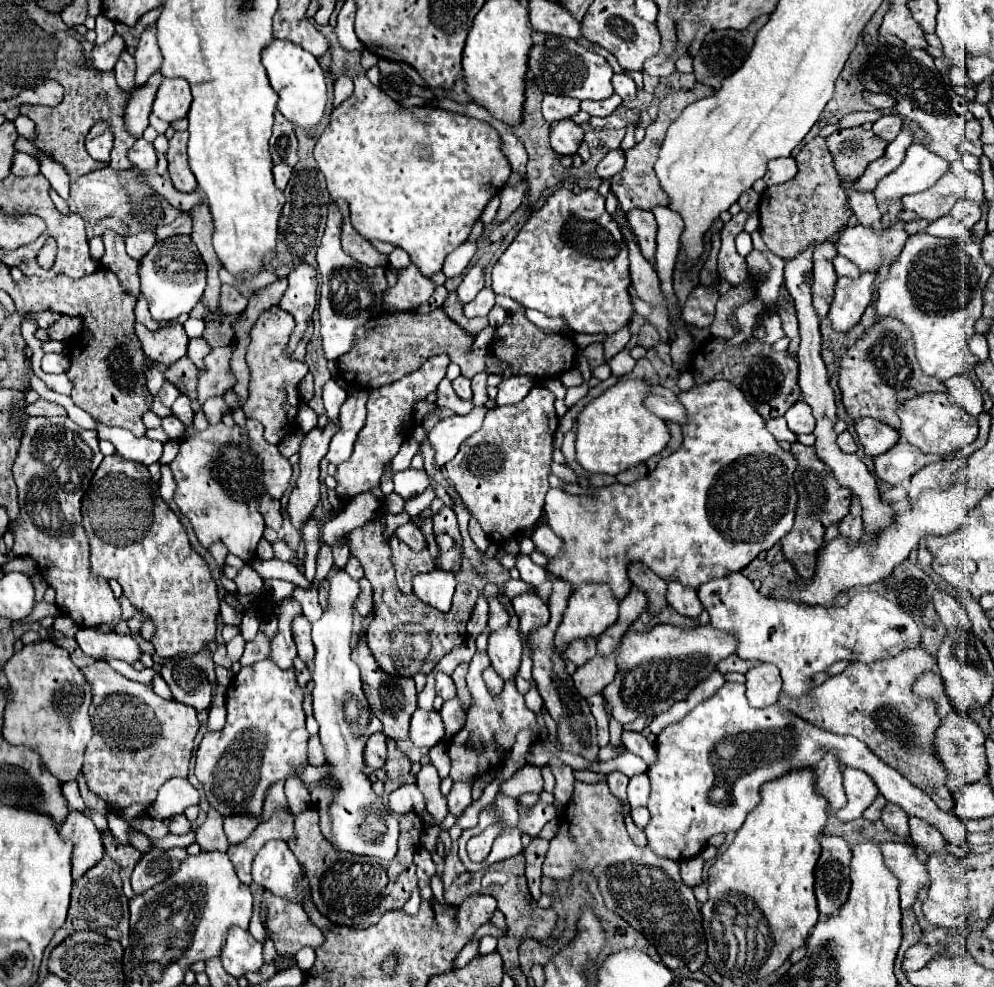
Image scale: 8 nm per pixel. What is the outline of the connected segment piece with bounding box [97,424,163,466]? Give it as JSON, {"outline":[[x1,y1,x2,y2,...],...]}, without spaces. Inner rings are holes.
{"outline":[[99,424,97,428,99,438,113,442,113,446,119,452,119,444,121,444,121,454,129,460,135,460,139,464,149,466,158,462,162,452,163,443,147,438,147,436,133,436,129,430,123,428,107,428,105,424]]}

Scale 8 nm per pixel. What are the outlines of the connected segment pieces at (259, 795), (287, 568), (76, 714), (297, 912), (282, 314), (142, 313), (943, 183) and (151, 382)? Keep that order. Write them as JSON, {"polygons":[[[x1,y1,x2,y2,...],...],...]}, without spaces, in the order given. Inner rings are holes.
{"polygons":[[[271,658,253,666,243,666,227,688,227,722,223,730,207,732,197,750,195,776,205,788,211,806,223,814,261,816,267,788,277,780,295,774,295,766,305,768,309,734,301,708,303,690,297,684,295,668,281,670]],[[273,558,273,560,255,560,251,566,259,572,259,576,263,580,281,579,293,582,295,586,309,586,303,572,289,562,281,562,281,560]],[[51,640,27,644,5,664,5,676,13,690,13,700,5,708,3,736,9,744,23,744,39,752,45,766,61,782,75,780,85,756,85,746,93,734,89,704,91,690,81,670,71,662,69,652]],[[273,894,261,896,261,922,275,944,277,954,297,954,303,946,319,948,325,940,323,932,311,924,305,910,297,904,273,898]],[[279,304,265,310,251,328,251,344,247,346,247,364,251,368,249,400,243,406,245,418,255,418,265,426,265,440,279,444,284,435,297,429,295,414,299,406,297,386,305,376,305,362,293,360,287,354,287,344,295,328,295,318,285,312],[294,422,294,424,292,424],[285,432,285,433,284,433]],[[141,296,137,298,135,316,137,316,137,322,141,322,143,326,147,326,147,330,161,330,163,326,169,326,169,324,173,322,173,320,155,322,155,320,151,318,151,314,149,314,149,306,147,306,147,302,145,302]],[[949,170,947,174,941,176,941,180,937,180,935,186,919,194,907,194,905,198,901,198,901,202,903,202,903,208,913,210,919,218,933,222,949,214,953,204,963,196,965,196,963,182]],[[149,366,147,370,145,370,147,374,145,374,145,378,147,378,147,388,149,388,149,392,157,398,157,394,159,394,159,390,161,390,161,384,165,382,165,376,163,376,163,370,159,370,157,366]]]}

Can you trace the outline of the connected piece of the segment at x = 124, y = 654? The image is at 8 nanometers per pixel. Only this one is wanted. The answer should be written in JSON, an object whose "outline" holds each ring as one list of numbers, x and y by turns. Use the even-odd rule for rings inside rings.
{"outline":[[81,628,75,634,75,640,79,648,87,656,97,656,97,658,121,658,129,664,137,662,141,650,133,636,123,636,123,634,99,634,93,628]]}

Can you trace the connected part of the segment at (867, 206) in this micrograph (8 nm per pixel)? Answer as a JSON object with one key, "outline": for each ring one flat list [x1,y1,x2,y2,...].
{"outline":[[847,182,845,184,845,190,847,190,847,196,849,196,849,204,851,204,851,210,853,214,859,218,859,224,863,226,871,226,875,222,881,220,881,210,873,198,873,194,865,194,865,192,857,192,853,190,853,182]]}

